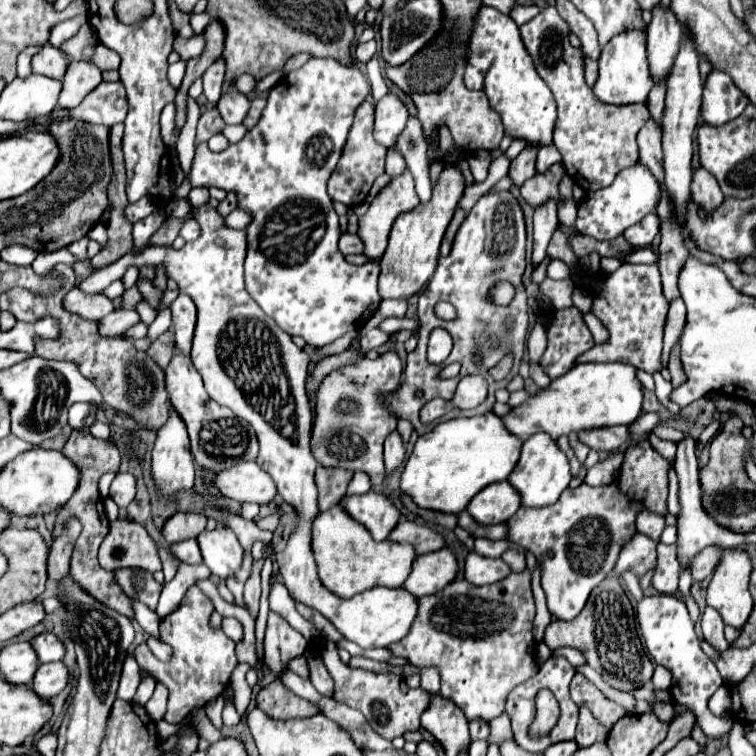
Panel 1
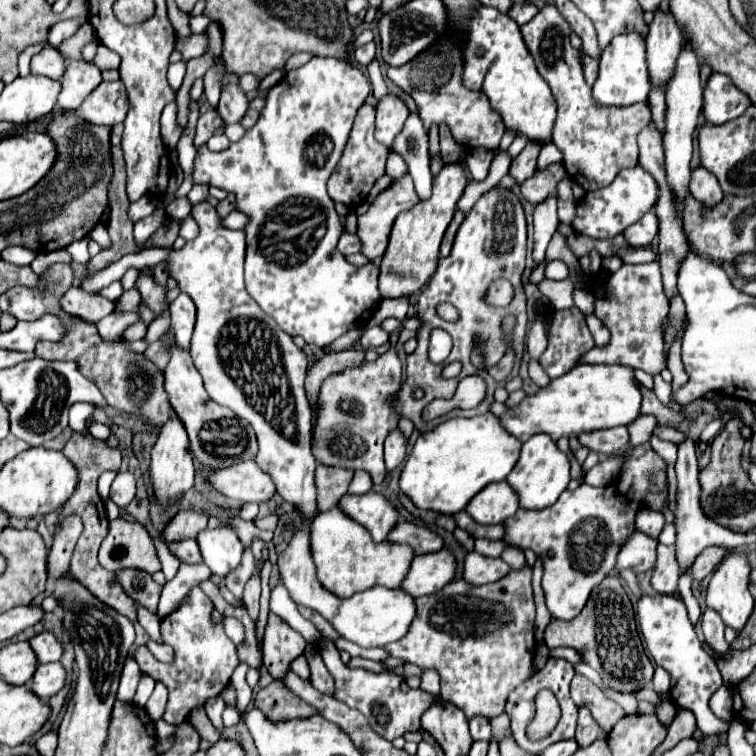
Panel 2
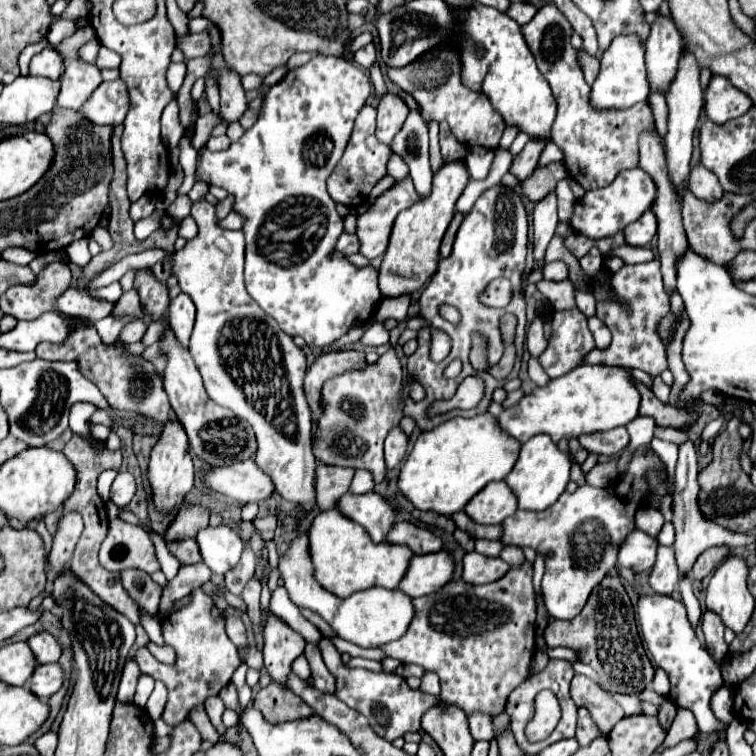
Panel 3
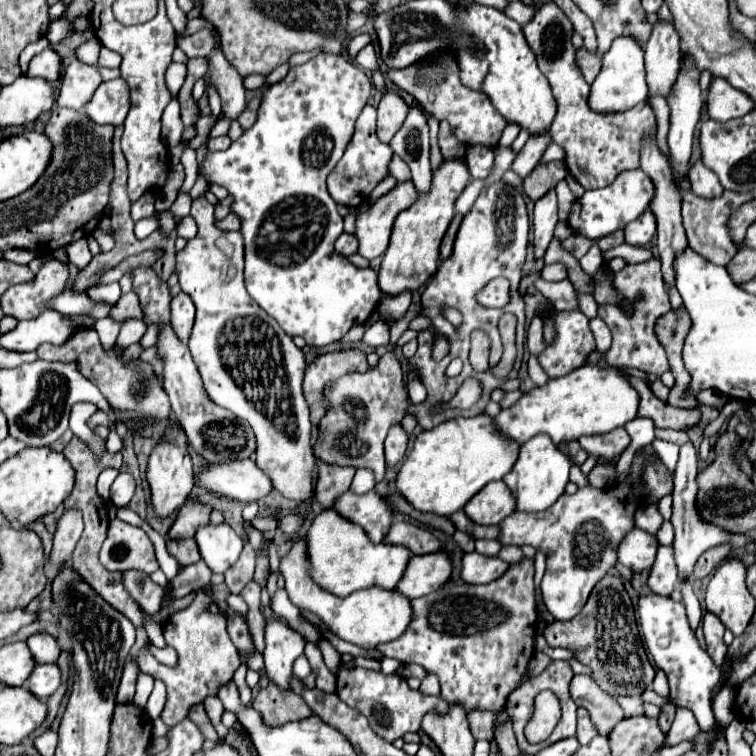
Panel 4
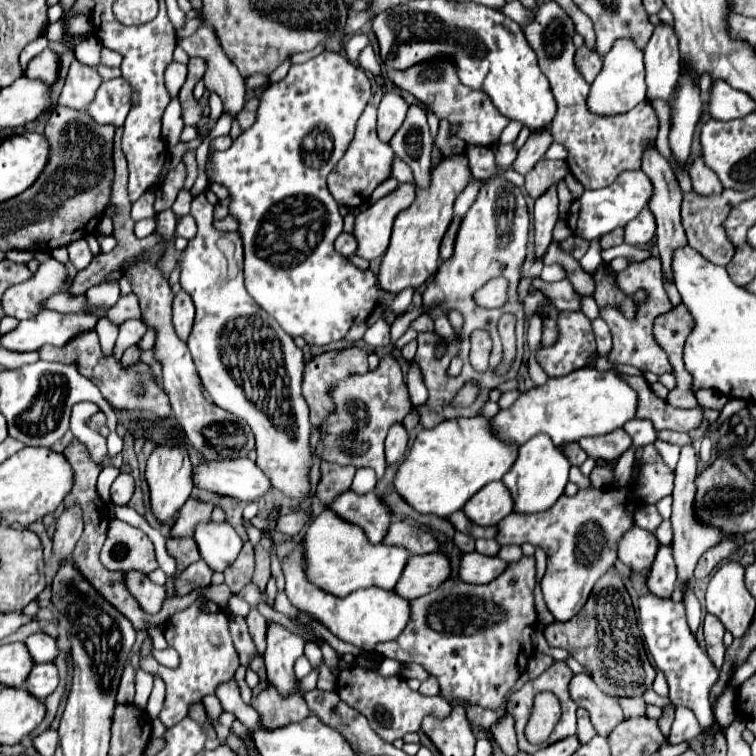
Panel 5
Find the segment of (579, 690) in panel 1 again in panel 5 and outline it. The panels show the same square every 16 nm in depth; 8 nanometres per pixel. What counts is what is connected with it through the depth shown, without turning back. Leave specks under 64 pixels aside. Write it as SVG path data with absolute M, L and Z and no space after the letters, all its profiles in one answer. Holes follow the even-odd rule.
M574 674L570 680L570 698L576 706L582 706L590 712L592 724L600 736L608 736L616 724L624 720L618 700L606 696L588 674Z

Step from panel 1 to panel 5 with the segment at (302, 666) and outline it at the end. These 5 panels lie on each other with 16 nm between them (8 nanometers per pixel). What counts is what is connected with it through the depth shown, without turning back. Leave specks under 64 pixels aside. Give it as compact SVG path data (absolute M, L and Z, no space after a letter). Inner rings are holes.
M305 655L299 657L294 664L296 678L300 681L306 677L312 670L311 664Z

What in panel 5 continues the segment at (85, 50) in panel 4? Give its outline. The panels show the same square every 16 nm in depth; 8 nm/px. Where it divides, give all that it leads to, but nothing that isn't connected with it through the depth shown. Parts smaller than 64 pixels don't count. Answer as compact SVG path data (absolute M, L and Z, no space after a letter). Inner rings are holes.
M96 36L86 38L74 50L76 52L76 60L80 64L86 64L86 66L98 66L100 64L100 50L102 48L104 46L100 44L100 40L96 40Z

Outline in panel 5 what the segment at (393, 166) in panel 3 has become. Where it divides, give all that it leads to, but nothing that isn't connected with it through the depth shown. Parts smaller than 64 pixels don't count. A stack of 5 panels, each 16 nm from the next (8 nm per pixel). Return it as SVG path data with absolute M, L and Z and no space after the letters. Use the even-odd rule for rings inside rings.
M400 158L394 160L392 164L392 176L398 178L398 182L408 182L408 184L414 184L414 176L412 176L412 170L408 168L406 162L402 162Z

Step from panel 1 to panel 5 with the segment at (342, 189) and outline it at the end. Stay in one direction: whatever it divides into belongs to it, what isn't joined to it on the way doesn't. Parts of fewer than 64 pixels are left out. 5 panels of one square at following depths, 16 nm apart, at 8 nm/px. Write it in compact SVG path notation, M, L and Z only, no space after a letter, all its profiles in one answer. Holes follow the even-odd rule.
M368 104L356 124L356 136L354 136L348 152L344 154L344 158L336 164L336 168L328 176L328 188L334 196L334 200L346 208L360 208L362 204L368 202L374 188L378 184L382 184L386 178L390 178L392 162L394 162L394 152L392 152L390 144L378 140L378 134L376 134L376 106Z

